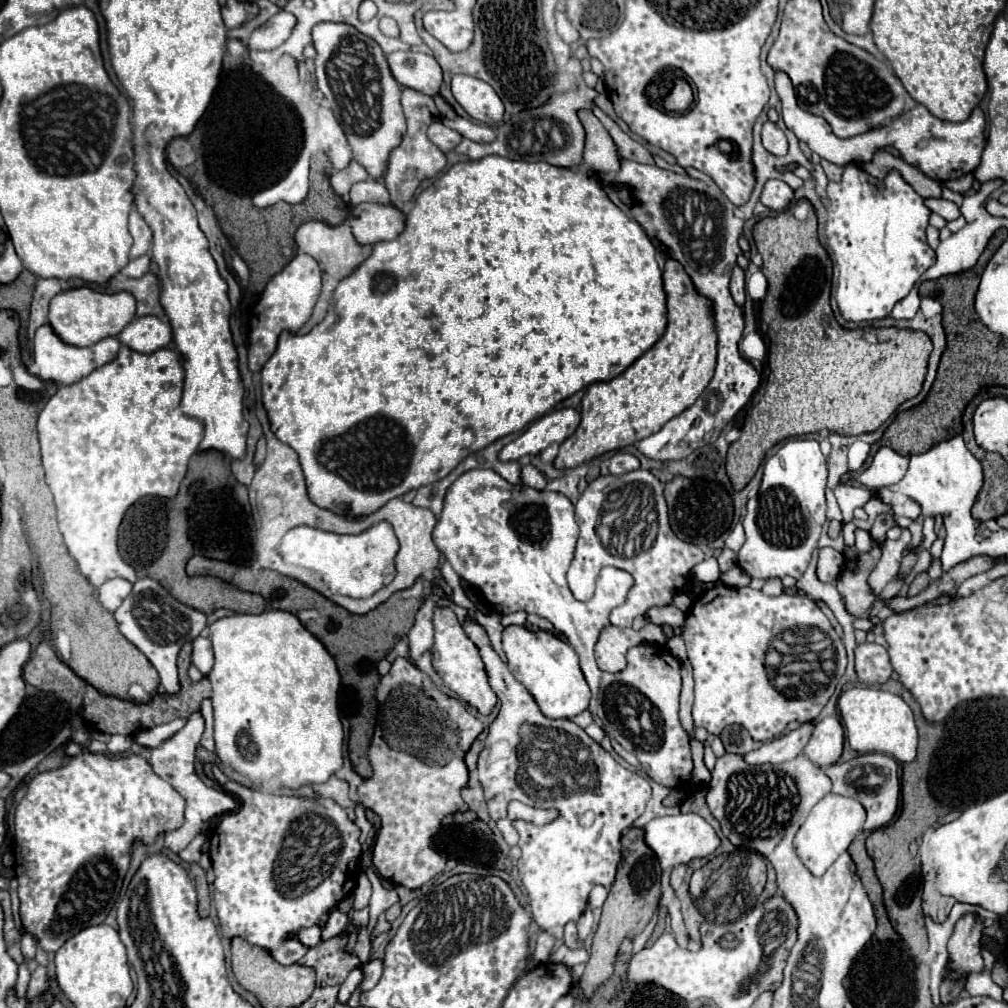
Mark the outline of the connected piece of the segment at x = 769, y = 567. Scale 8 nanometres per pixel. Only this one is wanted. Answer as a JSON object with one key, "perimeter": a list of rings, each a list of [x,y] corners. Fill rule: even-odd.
{"perimeter":[[[791,439],[779,451],[769,457],[763,469],[763,481],[761,489],[757,493],[757,503],[753,509],[747,509],[747,515],[743,519],[747,541],[737,553],[739,567],[749,575],[757,579],[771,579],[771,577],[785,577],[791,575],[799,579],[813,555],[813,549],[817,547],[821,527],[827,519],[827,501],[825,501],[825,487],[827,487],[827,461],[819,451],[819,443],[811,439]]]}

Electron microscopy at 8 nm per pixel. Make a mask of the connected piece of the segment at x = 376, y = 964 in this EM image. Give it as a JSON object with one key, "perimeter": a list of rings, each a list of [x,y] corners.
{"perimeter":[[[375,959],[375,961],[369,961],[369,963],[361,965],[361,967],[363,967],[363,981],[361,981],[359,987],[361,987],[361,991],[369,991],[369,989],[373,989],[379,983],[383,965],[381,965],[379,959]]]}

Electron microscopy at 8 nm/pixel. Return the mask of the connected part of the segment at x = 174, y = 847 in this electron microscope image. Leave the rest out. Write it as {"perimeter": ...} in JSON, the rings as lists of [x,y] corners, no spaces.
{"perimeter":[[[195,713],[189,717],[187,725],[177,731],[171,739],[163,741],[163,745],[155,747],[151,751],[151,767],[153,771],[163,779],[167,781],[173,789],[179,791],[179,795],[185,799],[185,823],[175,829],[175,831],[169,831],[163,835],[165,839],[165,847],[173,853],[179,853],[181,849],[185,849],[193,839],[195,835],[199,835],[201,827],[207,823],[211,817],[219,815],[219,813],[227,813],[227,811],[233,811],[235,809],[235,799],[231,795],[227,795],[225,791],[221,789],[209,789],[195,773],[195,747],[199,745],[199,739],[203,735],[203,727],[205,727],[205,721],[201,717],[201,713]]]}

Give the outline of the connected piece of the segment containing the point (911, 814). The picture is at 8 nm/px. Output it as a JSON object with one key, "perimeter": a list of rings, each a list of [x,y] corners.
{"perimeter":[[[889,679],[885,685],[881,685],[881,689],[903,697],[905,703],[913,709],[915,725],[919,731],[919,749],[917,749],[915,761],[903,765],[901,813],[891,825],[873,831],[867,837],[867,853],[875,861],[875,873],[877,873],[879,883],[883,885],[883,903],[885,903],[891,925],[901,935],[905,947],[911,953],[925,953],[927,951],[927,931],[925,931],[925,921],[923,921],[925,915],[921,911],[921,867],[919,867],[919,861],[911,855],[911,843],[917,841],[917,837],[923,835],[923,831],[927,831],[927,827],[933,827],[939,821],[937,807],[931,807],[933,799],[931,799],[929,791],[925,791],[925,789],[927,789],[927,771],[929,771],[929,763],[931,763],[931,753],[933,753],[937,739],[943,735],[943,725],[941,723],[937,723],[937,725],[927,723],[923,719],[919,703],[913,699],[913,695],[899,681]]]}

